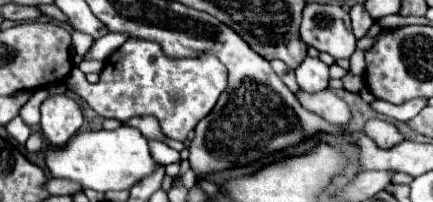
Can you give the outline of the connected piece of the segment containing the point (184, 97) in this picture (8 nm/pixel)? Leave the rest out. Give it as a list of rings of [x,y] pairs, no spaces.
[[[128,39],[118,51],[114,51],[106,61],[104,69],[100,73],[100,81],[96,85],[86,81],[86,75],[74,67],[70,75],[66,77],[66,87],[80,95],[98,115],[112,117],[122,123],[126,123],[132,117],[138,115],[154,115],[160,121],[162,131],[178,141],[186,141],[188,133],[194,131],[196,123],[210,113],[210,109],[216,105],[220,93],[226,89],[226,67],[214,57],[214,55],[202,55],[202,57],[188,57],[188,59],[170,59],[162,53],[160,45],[144,39]]]

